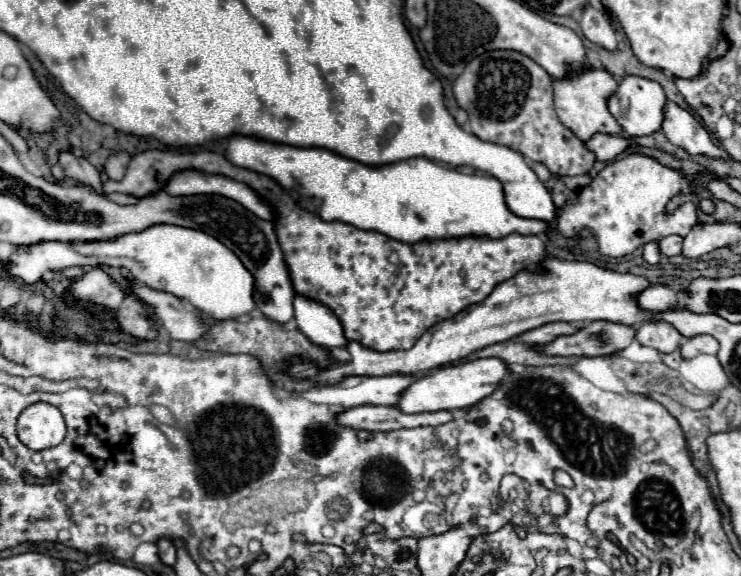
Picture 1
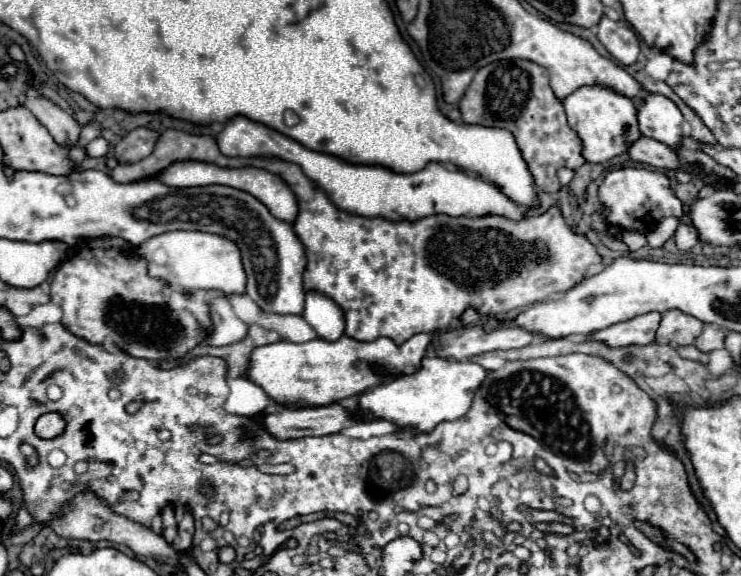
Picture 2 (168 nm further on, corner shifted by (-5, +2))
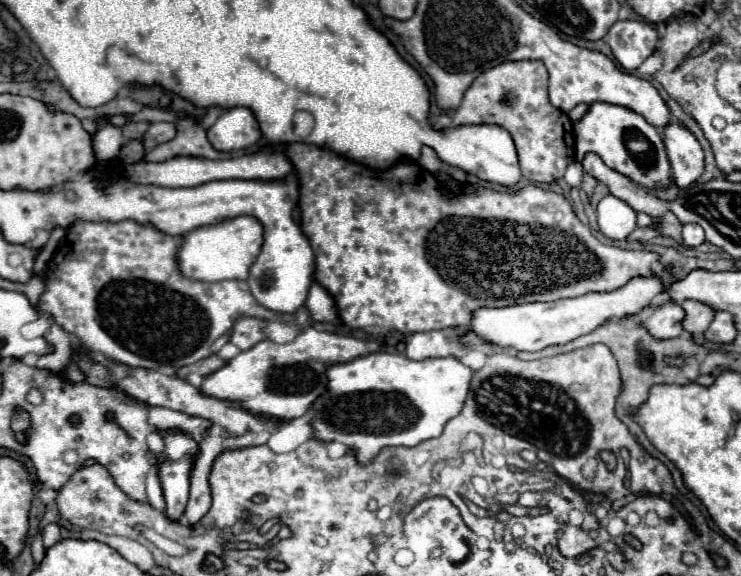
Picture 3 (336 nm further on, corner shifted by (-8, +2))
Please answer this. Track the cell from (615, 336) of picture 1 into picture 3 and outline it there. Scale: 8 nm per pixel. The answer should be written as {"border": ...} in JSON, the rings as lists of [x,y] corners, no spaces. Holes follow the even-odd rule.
{"border":[[[667,292],[657,295],[642,312],[644,327],[656,339],[672,339],[684,333],[684,309]]]}

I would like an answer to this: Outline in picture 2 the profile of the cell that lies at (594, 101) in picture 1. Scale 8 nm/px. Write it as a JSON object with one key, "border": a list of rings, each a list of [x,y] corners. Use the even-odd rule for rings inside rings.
{"border":[[[587,85],[579,87],[571,95],[563,99],[565,113],[569,127],[581,137],[583,141],[583,157],[589,163],[603,163],[613,159],[615,155],[627,153],[627,147],[641,137],[641,131],[637,127],[637,117],[635,117],[635,103],[619,95],[617,91],[603,87],[603,85]]]}

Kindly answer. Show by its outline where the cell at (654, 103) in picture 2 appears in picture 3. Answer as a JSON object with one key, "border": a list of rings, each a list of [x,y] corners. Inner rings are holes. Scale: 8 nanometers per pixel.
{"border":[[[668,125],[664,131],[664,145],[672,163],[672,175],[680,189],[696,183],[704,173],[704,151],[696,137],[678,125]]]}

